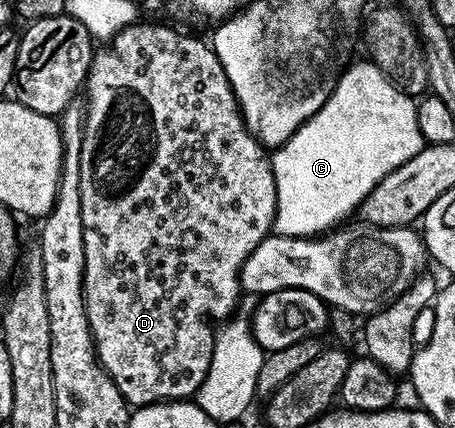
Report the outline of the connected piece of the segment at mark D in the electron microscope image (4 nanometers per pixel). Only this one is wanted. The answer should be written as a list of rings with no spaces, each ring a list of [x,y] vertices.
[[[135,22],[121,29],[103,46],[95,49],[86,81],[86,115],[80,155],[80,193],[82,194],[82,242],[84,243],[84,305],[86,318],[96,343],[96,356],[106,374],[118,386],[130,406],[144,408],[165,400],[188,400],[210,370],[210,358],[218,325],[233,315],[242,297],[240,268],[246,258],[273,231],[276,222],[276,183],[269,153],[244,124],[240,103],[207,43],[184,32],[175,32],[164,24]]]

